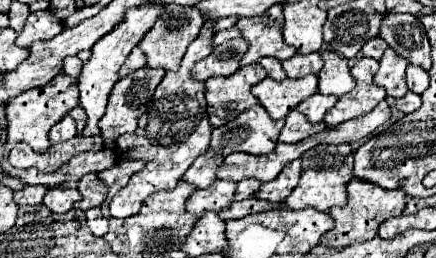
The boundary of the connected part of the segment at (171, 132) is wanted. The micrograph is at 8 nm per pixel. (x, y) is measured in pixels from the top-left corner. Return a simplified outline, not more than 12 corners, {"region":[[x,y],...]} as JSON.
{"region":[[212,21],[166,71],[118,161],[142,159],[110,201],[132,217],[174,189],[208,149],[204,83],[190,69],[212,53]]}

